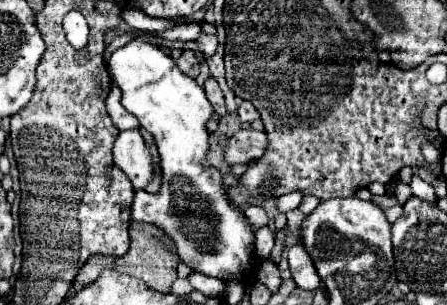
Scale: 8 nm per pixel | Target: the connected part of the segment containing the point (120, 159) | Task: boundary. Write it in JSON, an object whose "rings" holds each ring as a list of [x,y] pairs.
{"rings":[[[123,130],[113,144],[113,162],[127,174],[135,188],[145,188],[153,166],[151,154],[137,130]]]}

